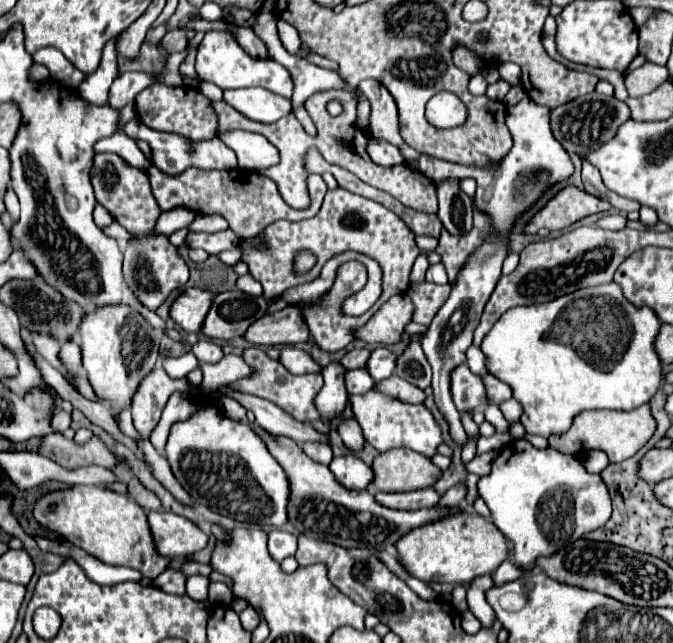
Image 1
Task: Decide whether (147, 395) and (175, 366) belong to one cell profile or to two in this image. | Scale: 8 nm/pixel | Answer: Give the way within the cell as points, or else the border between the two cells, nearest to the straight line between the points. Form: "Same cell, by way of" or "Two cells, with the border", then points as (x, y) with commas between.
Two cells, with the border (161, 362), (164, 367), (164, 370), (173, 379), (181, 379), (186, 377)

